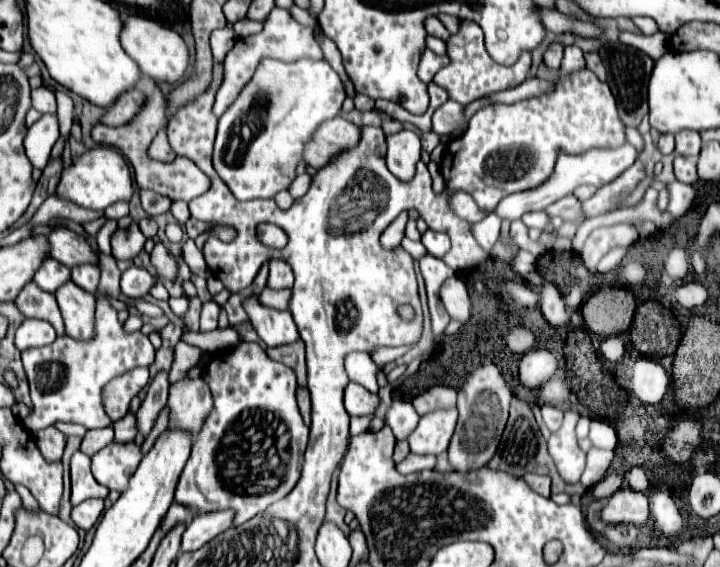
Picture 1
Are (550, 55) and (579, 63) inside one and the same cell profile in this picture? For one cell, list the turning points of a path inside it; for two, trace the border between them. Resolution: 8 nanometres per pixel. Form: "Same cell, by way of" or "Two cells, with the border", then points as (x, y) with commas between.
Two cells, with the border (559, 70), (564, 56), (564, 47)

